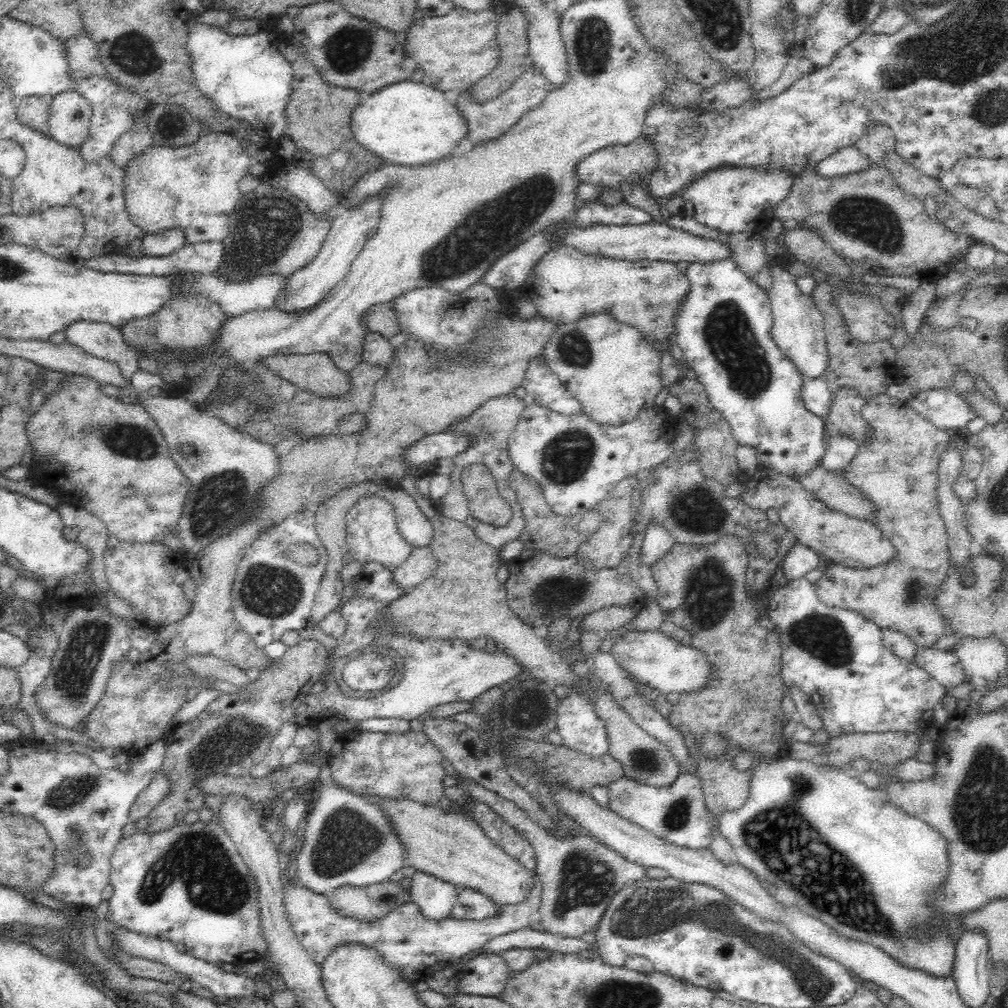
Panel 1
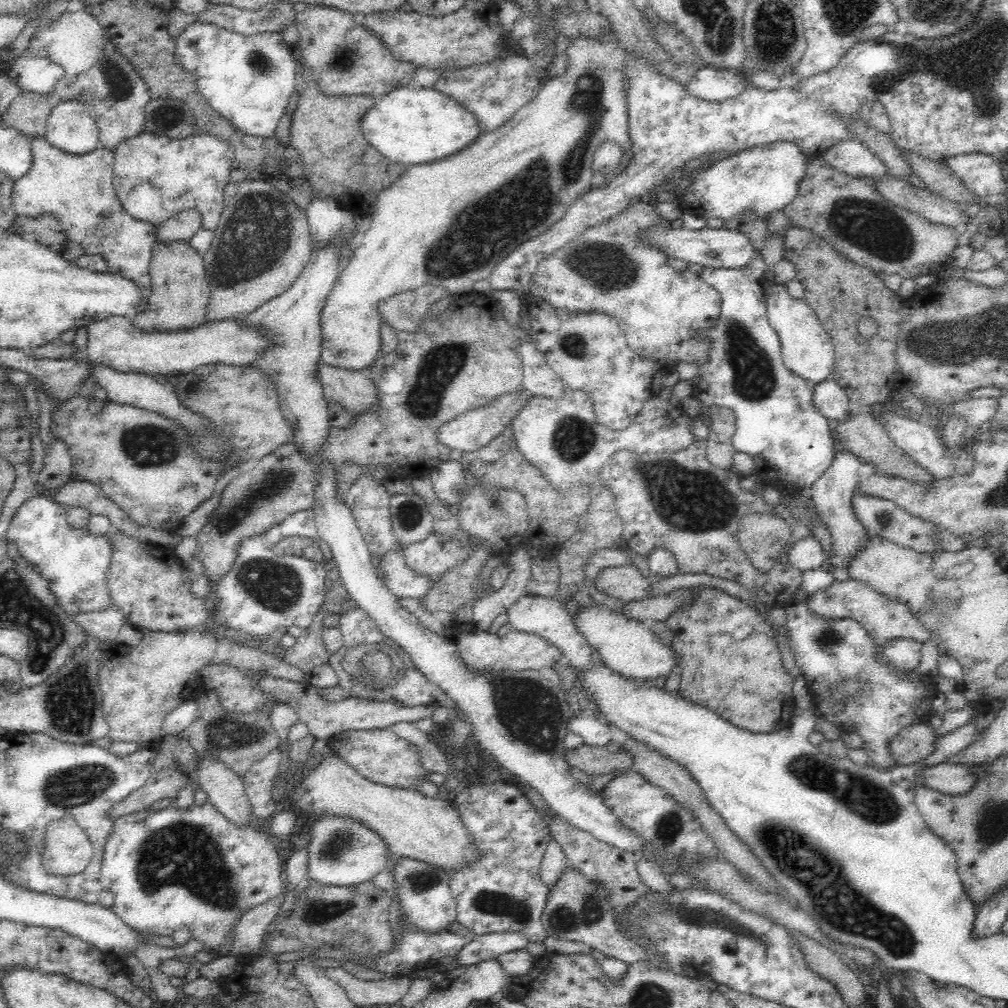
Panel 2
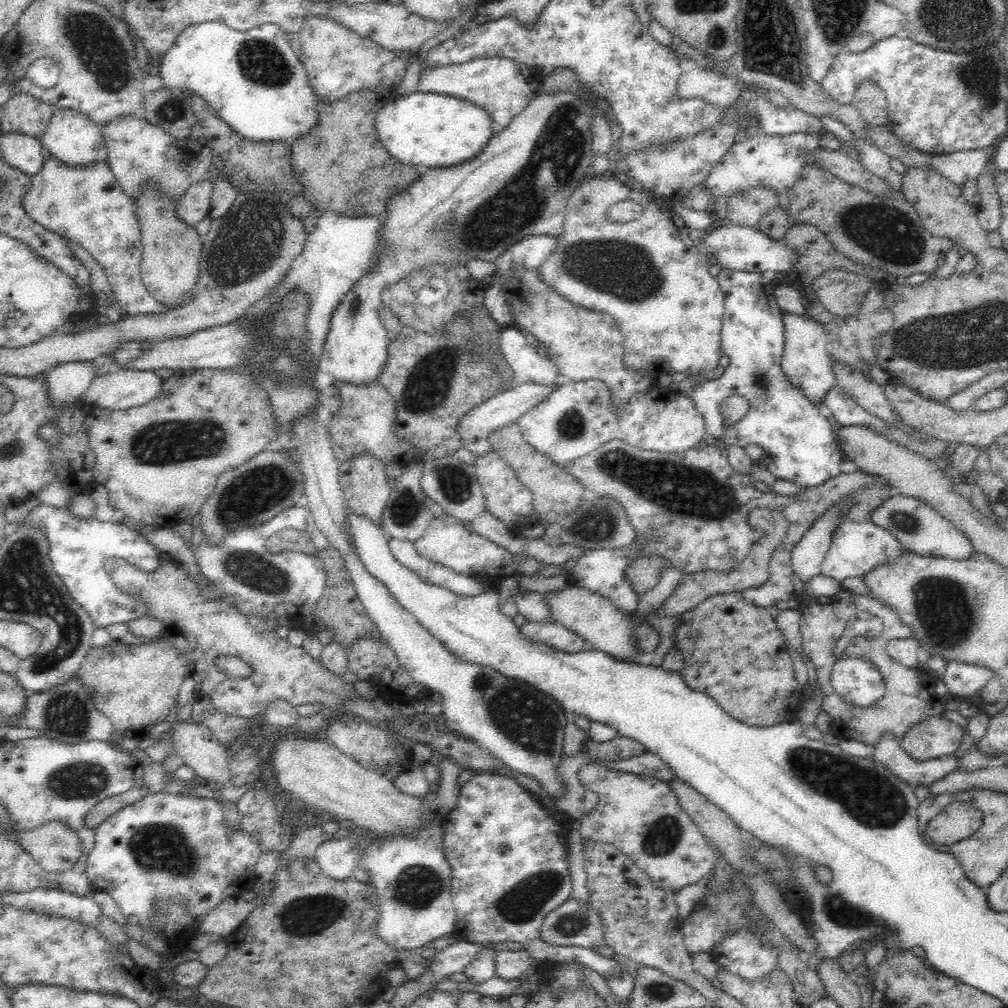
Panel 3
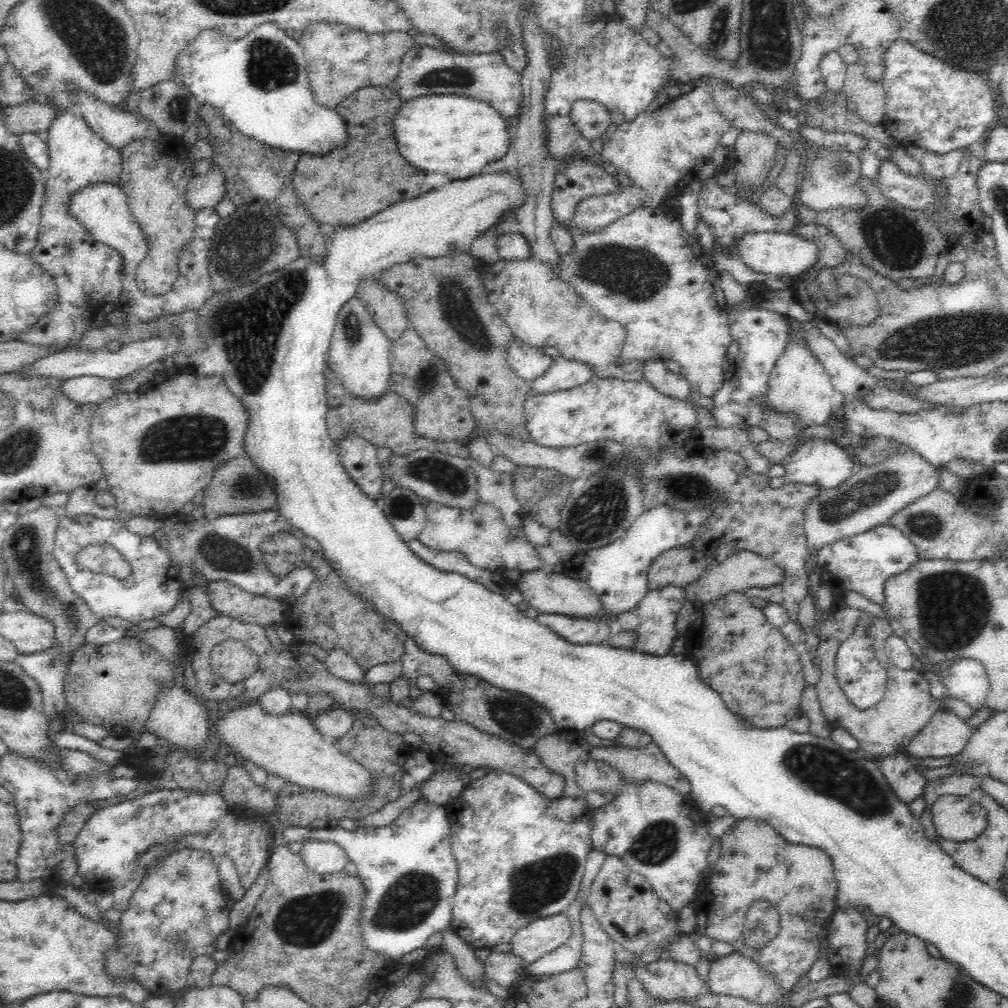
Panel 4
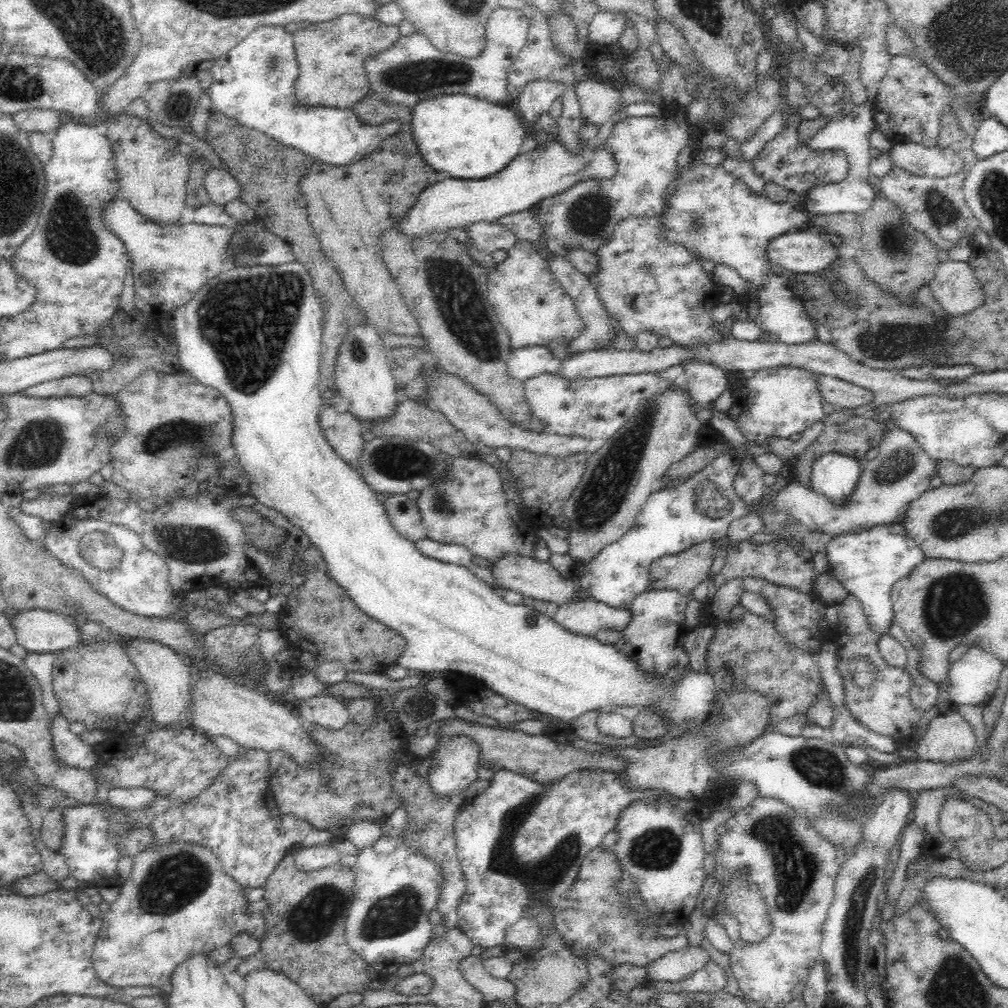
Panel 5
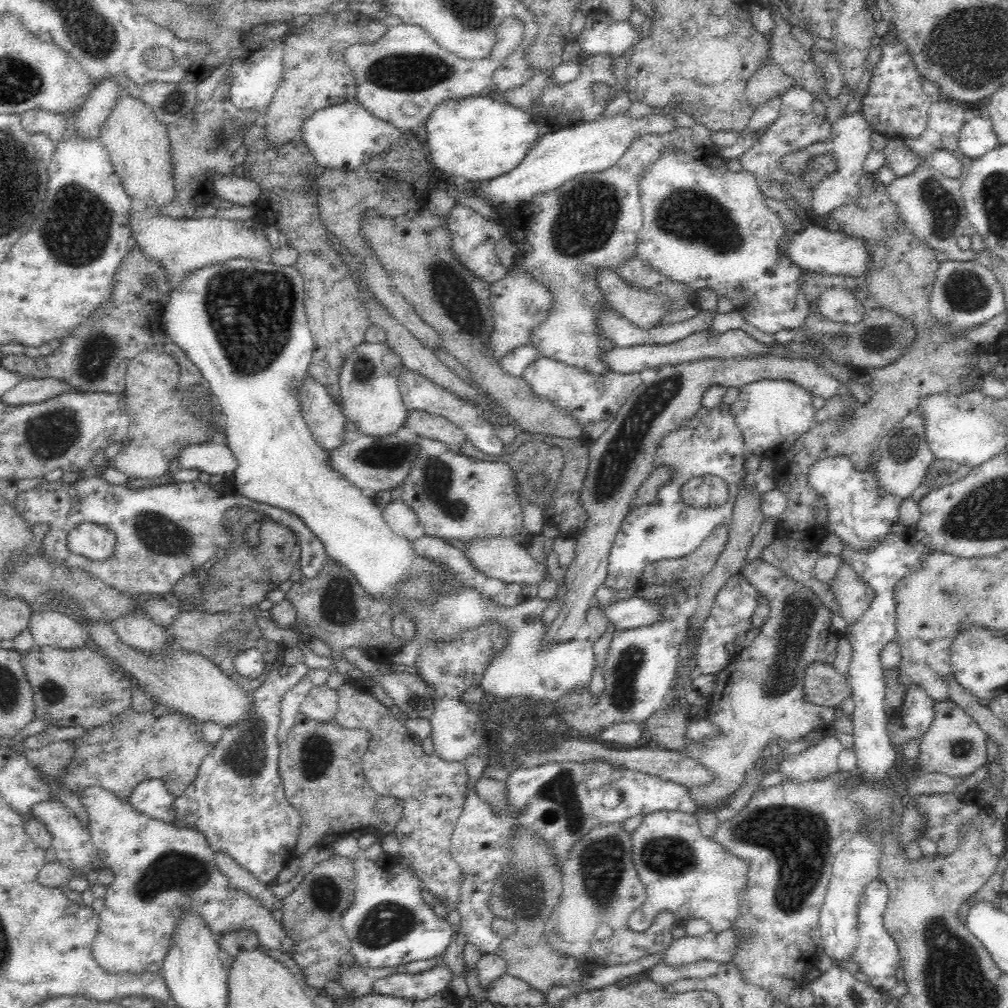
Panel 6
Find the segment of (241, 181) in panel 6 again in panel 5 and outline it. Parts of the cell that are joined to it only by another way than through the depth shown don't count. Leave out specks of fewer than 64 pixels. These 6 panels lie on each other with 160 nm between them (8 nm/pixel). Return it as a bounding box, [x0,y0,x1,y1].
[204,168,240,205]

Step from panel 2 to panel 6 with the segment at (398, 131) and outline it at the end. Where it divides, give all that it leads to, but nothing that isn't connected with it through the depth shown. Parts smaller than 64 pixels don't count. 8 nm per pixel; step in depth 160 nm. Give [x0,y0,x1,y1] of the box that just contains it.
[420,96,541,181]

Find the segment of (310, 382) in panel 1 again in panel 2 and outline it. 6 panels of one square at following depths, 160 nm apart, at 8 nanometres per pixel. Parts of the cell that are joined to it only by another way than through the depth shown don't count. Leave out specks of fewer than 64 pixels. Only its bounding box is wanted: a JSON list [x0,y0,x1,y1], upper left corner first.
[316,360,378,417]

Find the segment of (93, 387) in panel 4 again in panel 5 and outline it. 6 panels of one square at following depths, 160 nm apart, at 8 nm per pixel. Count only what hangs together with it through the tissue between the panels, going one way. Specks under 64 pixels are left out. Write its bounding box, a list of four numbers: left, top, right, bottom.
[23,375,92,398]

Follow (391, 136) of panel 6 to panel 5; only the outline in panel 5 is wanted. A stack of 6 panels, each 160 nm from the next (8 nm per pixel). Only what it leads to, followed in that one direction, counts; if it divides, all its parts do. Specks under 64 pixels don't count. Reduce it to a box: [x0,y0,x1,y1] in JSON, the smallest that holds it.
[207,25,400,167]

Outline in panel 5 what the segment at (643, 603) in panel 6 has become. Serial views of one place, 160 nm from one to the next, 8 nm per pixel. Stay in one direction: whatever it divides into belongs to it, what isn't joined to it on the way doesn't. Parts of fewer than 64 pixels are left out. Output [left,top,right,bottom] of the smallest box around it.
[550,598,631,637]

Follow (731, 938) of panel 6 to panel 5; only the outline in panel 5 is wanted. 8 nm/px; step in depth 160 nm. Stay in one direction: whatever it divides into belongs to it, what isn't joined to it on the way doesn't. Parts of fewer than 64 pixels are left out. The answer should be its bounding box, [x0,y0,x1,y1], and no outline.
[646,945,710,984]

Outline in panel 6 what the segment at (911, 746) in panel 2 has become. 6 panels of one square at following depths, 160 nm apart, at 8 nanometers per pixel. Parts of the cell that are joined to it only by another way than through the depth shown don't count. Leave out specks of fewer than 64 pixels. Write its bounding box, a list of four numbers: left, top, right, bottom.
[916,701,986,776]

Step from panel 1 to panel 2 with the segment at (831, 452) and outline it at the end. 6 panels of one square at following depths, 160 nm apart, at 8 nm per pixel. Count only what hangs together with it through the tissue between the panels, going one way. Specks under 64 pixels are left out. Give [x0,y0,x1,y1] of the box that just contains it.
[809,447,869,570]

